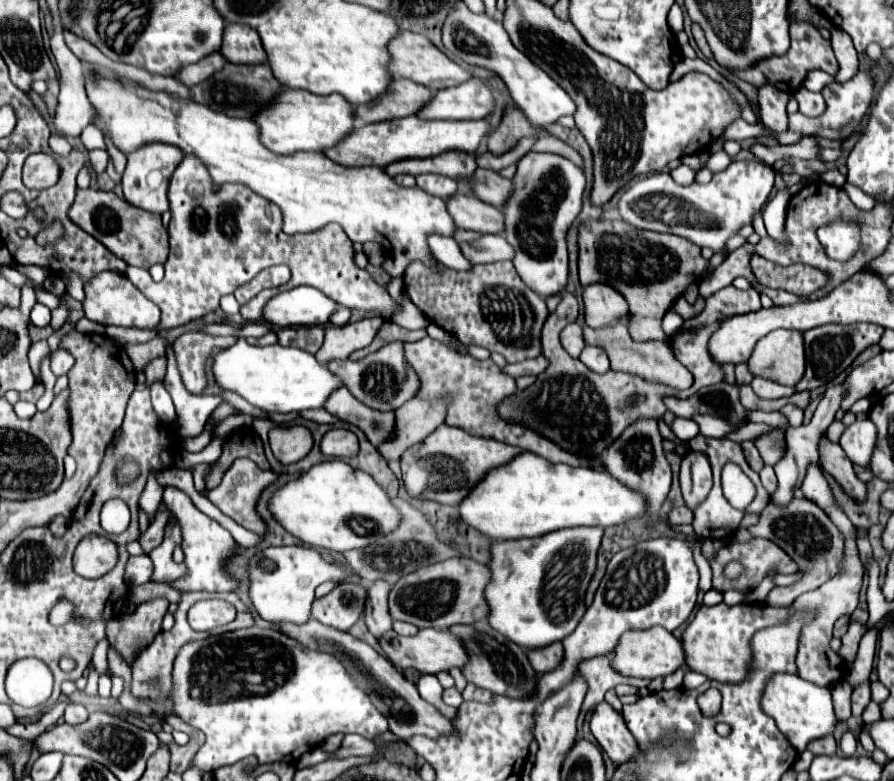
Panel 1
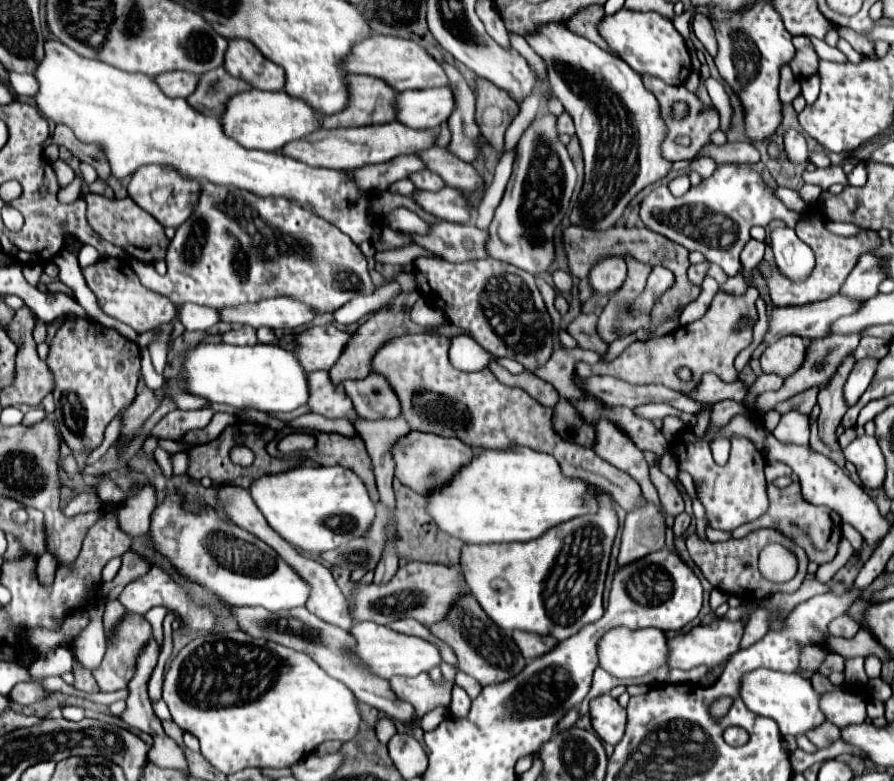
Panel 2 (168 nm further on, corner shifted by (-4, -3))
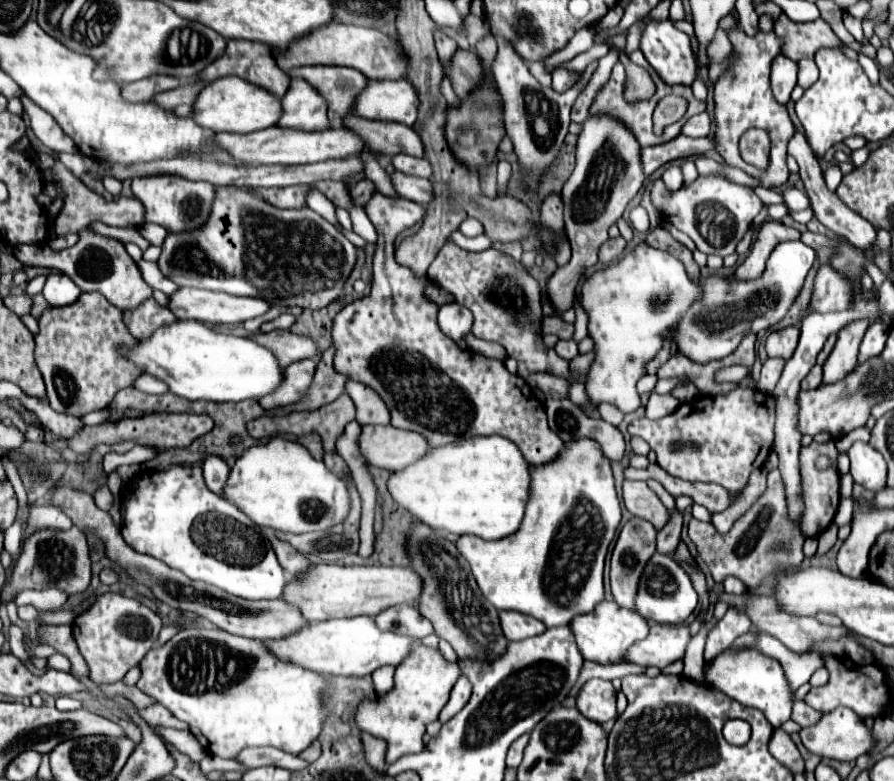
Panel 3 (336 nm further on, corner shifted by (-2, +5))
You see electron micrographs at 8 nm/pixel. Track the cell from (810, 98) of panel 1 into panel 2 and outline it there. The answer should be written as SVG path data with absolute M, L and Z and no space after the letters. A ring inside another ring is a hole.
M811 75L801 81L801 95L805 97L807 103L815 101L815 97L819 95L819 75Z

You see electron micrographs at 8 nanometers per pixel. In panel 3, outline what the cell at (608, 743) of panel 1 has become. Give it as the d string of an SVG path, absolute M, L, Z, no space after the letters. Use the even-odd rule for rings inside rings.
M601 679L587 681L577 695L577 709L595 723L617 719L615 689L611 681L601 681Z

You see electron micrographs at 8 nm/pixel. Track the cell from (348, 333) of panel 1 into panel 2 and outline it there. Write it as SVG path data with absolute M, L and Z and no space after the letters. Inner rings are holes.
M333 325L309 327L295 335L297 347L293 349L293 353L305 371L329 371L339 359L343 345L349 341L349 337L349 333L343 333Z

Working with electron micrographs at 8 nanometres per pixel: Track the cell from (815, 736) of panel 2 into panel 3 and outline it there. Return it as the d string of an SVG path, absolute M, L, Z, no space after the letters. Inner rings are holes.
M795 701L791 719L793 719L795 723L799 723L801 727L809 727L809 725L815 725L815 723L817 723L821 717L823 717L823 713L819 713L819 711L811 709L811 707L809 707L805 701Z

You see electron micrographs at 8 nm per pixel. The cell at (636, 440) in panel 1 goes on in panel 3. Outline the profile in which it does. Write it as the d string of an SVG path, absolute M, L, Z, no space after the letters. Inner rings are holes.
M633 517L629 523L623 525L617 545L613 549L613 559L611 559L611 591L615 597L615 603L627 609L633 609L633 599L637 593L637 581L645 569L645 563L657 549L657 529L649 525L649 521Z

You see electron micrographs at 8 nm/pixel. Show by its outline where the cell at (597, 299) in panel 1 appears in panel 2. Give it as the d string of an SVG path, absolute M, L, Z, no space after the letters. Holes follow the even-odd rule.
M605 257L591 269L589 281L595 291L609 293L609 291L617 291L623 285L625 275L627 275L627 267L623 257Z

